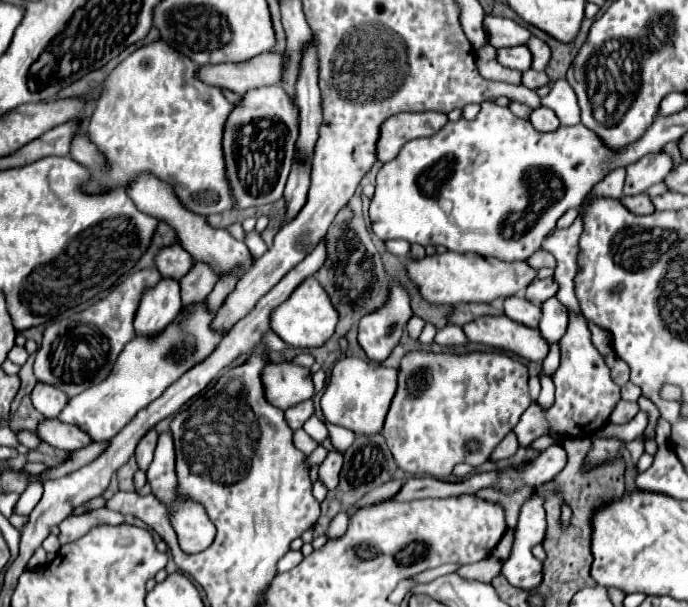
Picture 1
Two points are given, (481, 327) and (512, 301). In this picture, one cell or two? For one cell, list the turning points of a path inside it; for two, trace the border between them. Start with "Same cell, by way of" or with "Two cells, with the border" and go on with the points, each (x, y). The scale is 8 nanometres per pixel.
Two cells, with the border (504, 315), (508, 316), (511, 320), (514, 320), (519, 324), (523, 324), (523, 326), (538, 329)

